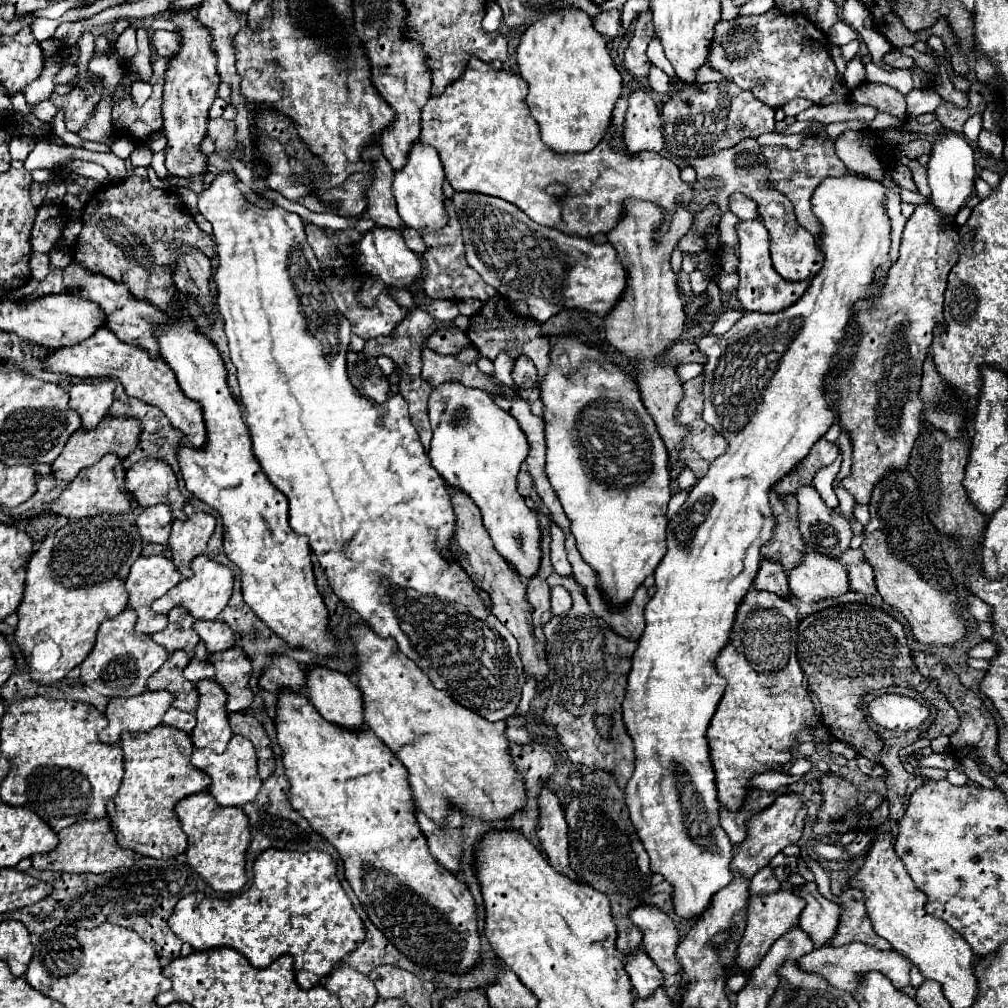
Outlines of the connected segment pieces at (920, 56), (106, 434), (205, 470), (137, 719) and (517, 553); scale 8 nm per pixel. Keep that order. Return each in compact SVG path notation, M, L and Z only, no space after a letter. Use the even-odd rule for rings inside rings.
M891 47L891 51L899 51L899 53L903 53L903 55L909 55L909 57L913 57L913 59L915 59L915 63L917 63L917 67L919 67L919 69L923 69L927 75L935 75L935 71L937 71L937 65L935 65L935 61L933 61L931 57L927 57L925 53L919 53L919 51L911 49L911 47L901 47L901 49L897 49L897 47Z
M105 417L95 429L91 429L89 433L83 433L83 429L75 431L69 441L65 443L61 455L51 463L51 475L55 479L61 479L61 481L73 481L75 475L85 469L85 467L91 467L95 465L103 455L107 453L115 453L117 457L125 459L135 447L137 447L137 439L139 439L139 433L141 433L141 423L137 419L127 419L127 417ZM115 435L123 435L125 439L117 439Z
M177 291L173 297L177 301L175 305L181 307L177 317L169 317L169 323L155 327L155 339L159 343L159 353L165 359L165 363L173 369L175 379L185 393L187 399L197 401L203 407L203 421L207 429L207 441L203 447L177 447L177 461L183 469L183 479L187 489L207 503L211 509L215 509L223 519L223 549L229 561L233 561L241 569L241 591L245 603L255 611L255 615L271 627L279 637L283 637L293 647L307 647L315 651L317 655L325 657L329 653L337 653L335 641L327 635L327 607L315 587L315 575L311 565L311 549L309 539L295 535L289 529L287 523L287 501L283 493L277 493L273 485L269 485L269 479L261 473L261 467L257 465L257 459L253 457L249 431L245 429L243 411L237 399L231 395L227 385L227 369L221 359L221 353L213 341L201 333L195 325L195 321L187 313L187 295L185 291Z
M145 691L135 697L115 697L105 709L107 727L99 731L103 743L117 743L125 731L149 731L161 723L173 695L169 691Z
M443 381L441 385L435 387L435 393L429 397L429 419L433 427L433 439L429 447L431 465L451 487L461 489L475 501L475 505L481 511L483 525L495 543L495 549L519 571L521 577L525 579L533 577L539 565L539 523L535 513L525 505L523 497L517 493L517 483L515 483L519 465L529 453L527 447L529 443L521 427L507 411L495 405L495 401L487 391L471 389L457 381Z

